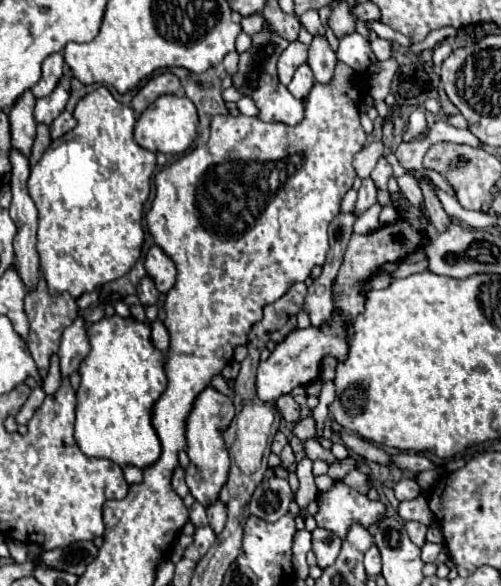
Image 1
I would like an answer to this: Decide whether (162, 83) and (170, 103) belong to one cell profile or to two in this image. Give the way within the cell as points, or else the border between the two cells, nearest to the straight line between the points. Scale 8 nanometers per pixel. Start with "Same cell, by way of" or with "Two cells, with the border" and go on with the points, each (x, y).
Two cells, with the border (137, 114), (143, 113), (150, 105), (153, 105), (153, 102), (157, 101), (157, 98), (160, 98), (165, 94), (181, 93)

